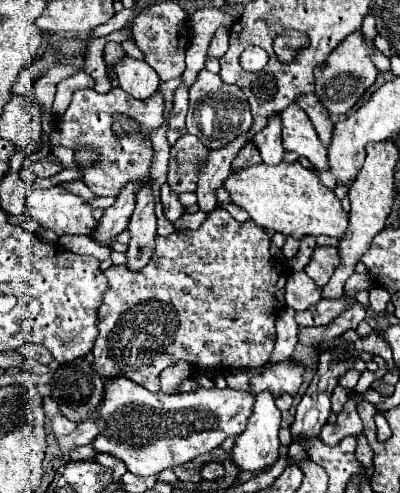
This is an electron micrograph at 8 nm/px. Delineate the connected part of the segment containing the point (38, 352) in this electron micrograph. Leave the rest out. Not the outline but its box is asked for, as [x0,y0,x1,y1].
[18,344,52,364]

